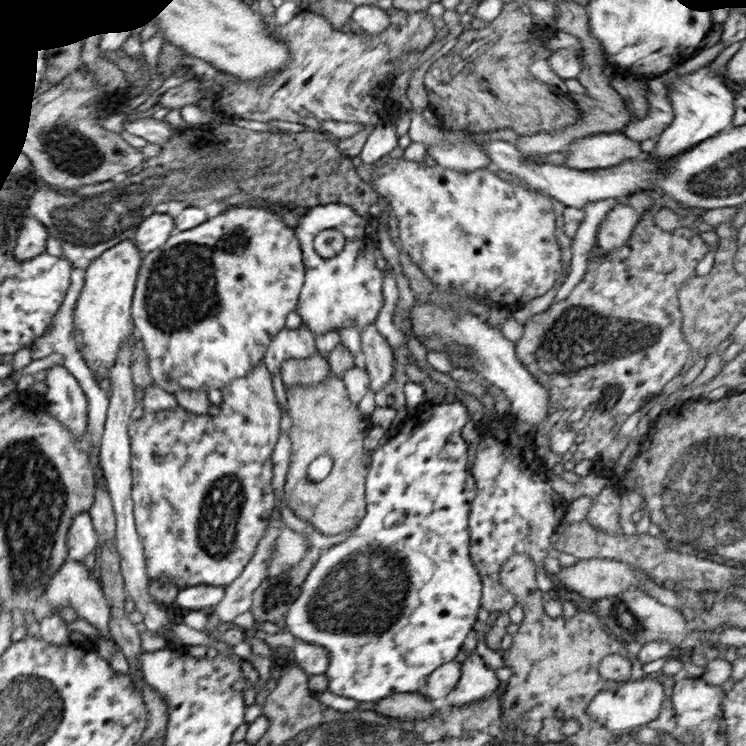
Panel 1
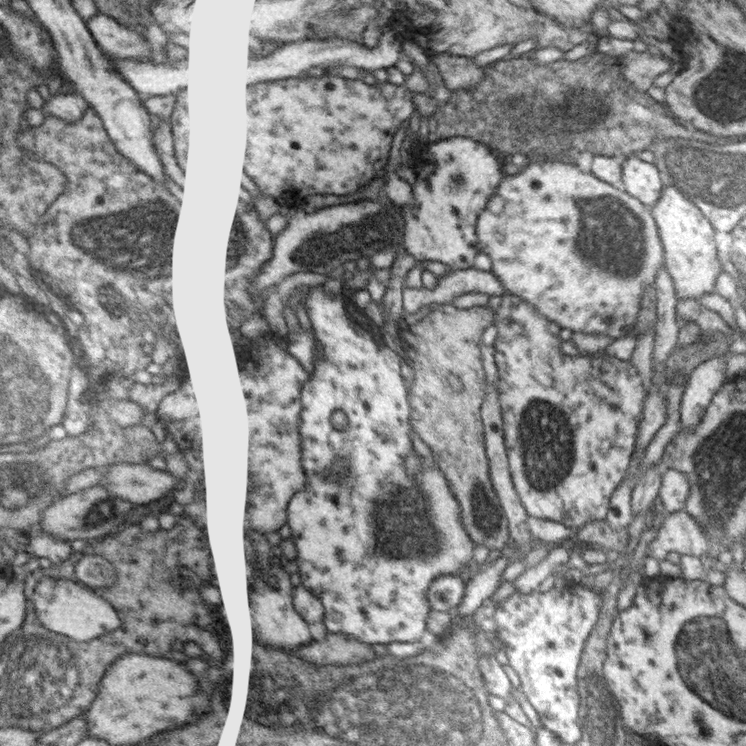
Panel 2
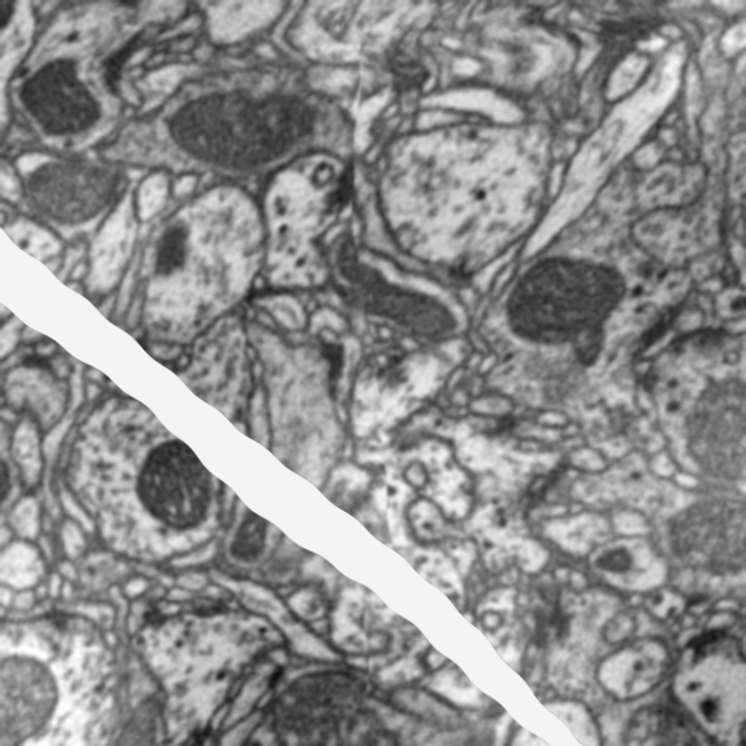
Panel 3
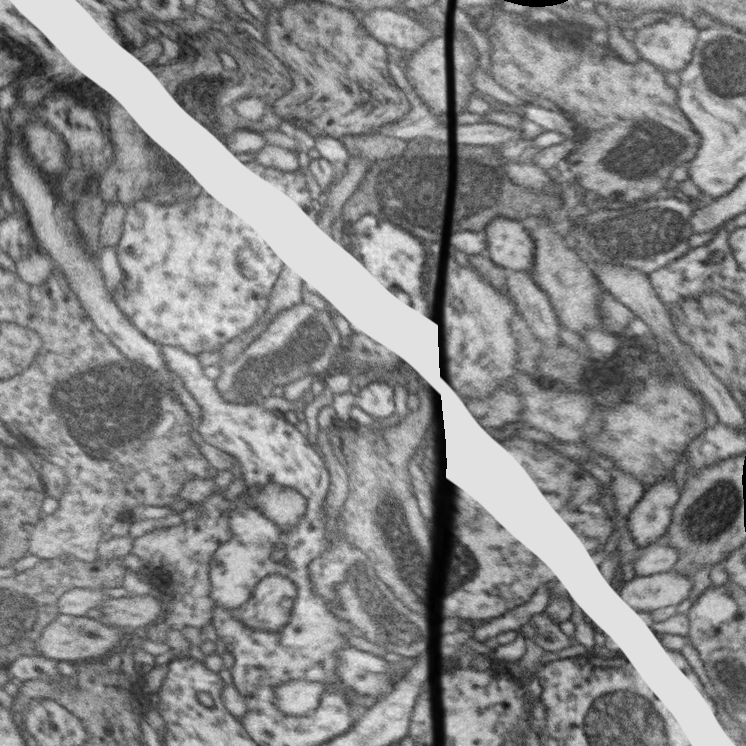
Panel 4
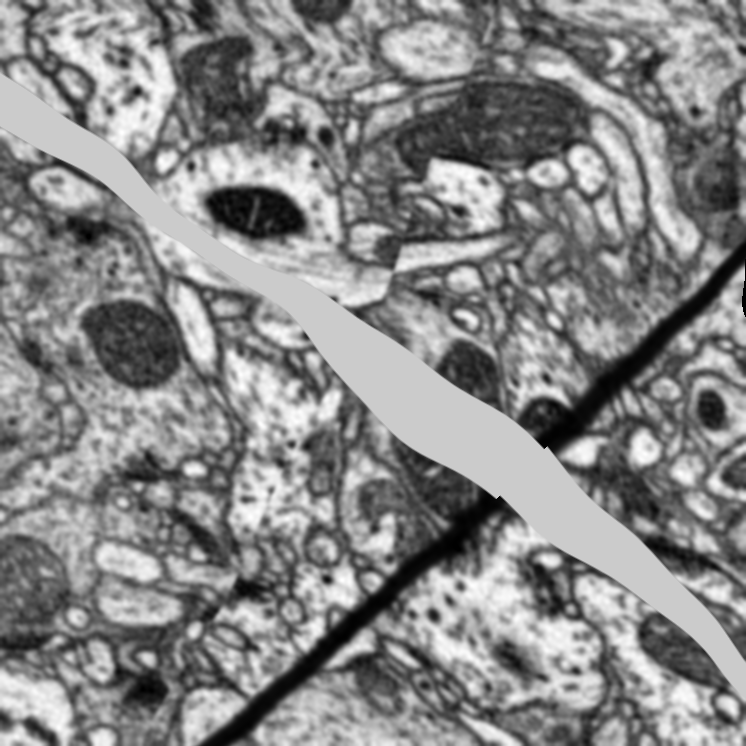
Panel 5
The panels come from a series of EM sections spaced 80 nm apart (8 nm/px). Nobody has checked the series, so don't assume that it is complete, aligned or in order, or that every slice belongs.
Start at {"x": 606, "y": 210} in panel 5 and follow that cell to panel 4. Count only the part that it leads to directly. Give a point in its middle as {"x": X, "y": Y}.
{"x": 541, "y": 318}

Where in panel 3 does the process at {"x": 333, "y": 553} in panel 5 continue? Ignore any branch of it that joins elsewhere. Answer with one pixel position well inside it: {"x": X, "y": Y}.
{"x": 500, "y": 464}

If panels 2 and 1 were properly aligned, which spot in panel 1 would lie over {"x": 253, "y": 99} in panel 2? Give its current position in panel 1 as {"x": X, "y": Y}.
{"x": 544, "y": 206}

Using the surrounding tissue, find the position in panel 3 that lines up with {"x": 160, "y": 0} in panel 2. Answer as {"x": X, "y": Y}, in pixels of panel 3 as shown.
{"x": 573, "y": 43}

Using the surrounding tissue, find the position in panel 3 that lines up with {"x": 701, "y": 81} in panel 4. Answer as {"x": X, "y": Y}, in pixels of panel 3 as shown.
{"x": 15, "y": 18}

